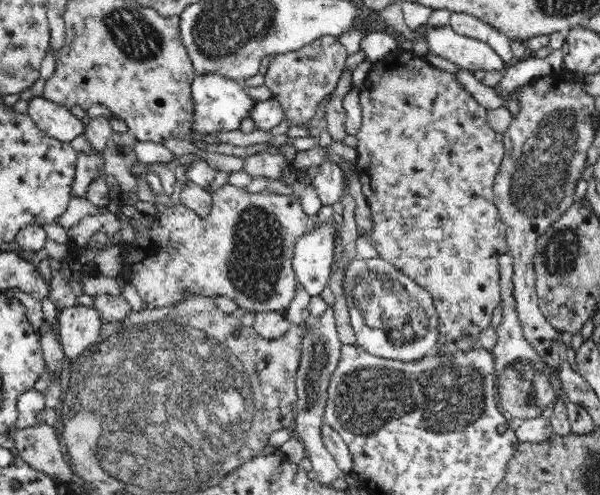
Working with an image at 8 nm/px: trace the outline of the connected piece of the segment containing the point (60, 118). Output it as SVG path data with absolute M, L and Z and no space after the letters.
M42 94L28 99L27 113L40 130L59 141L70 143L82 134L82 122L66 107L43 98Z

